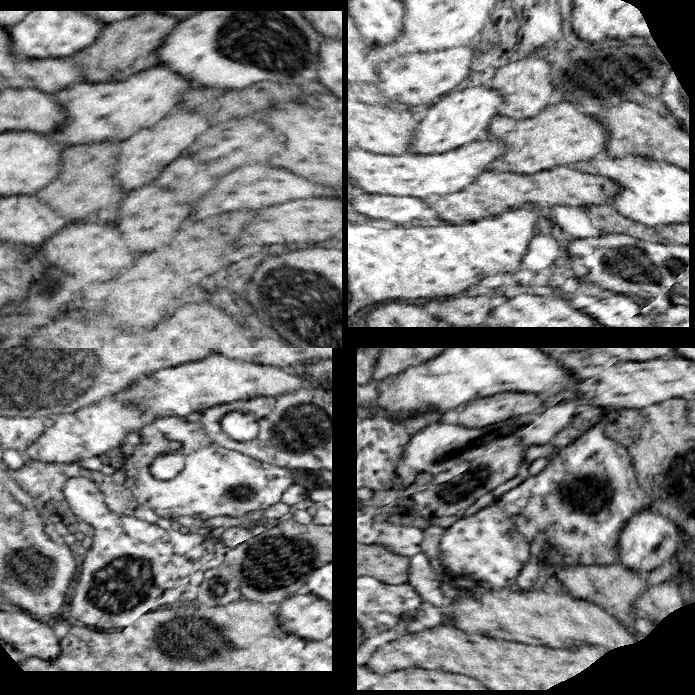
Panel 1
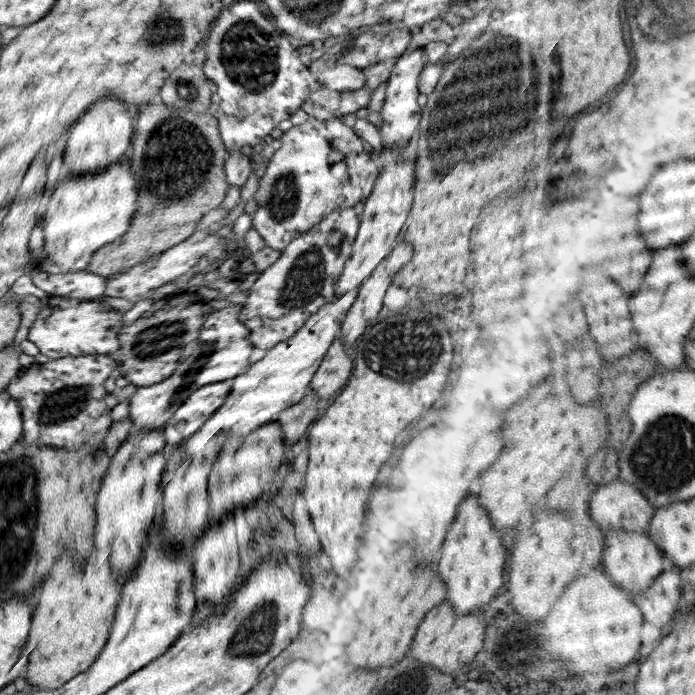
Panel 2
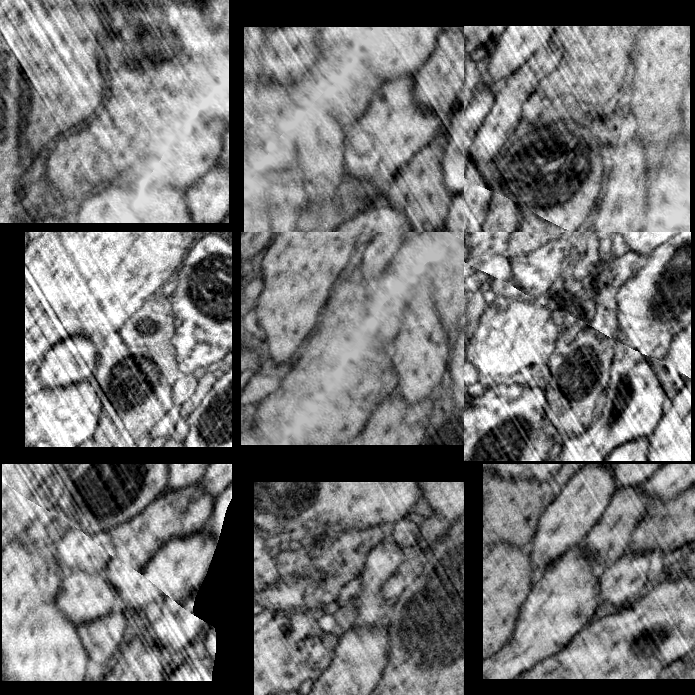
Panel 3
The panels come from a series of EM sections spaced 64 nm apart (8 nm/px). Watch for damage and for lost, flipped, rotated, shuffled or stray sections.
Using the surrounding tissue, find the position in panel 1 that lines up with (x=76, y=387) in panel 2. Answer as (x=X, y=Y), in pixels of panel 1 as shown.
(x=550, y=494)

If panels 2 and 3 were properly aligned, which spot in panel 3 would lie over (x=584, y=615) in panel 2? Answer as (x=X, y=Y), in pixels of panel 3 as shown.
(x=31, y=654)

